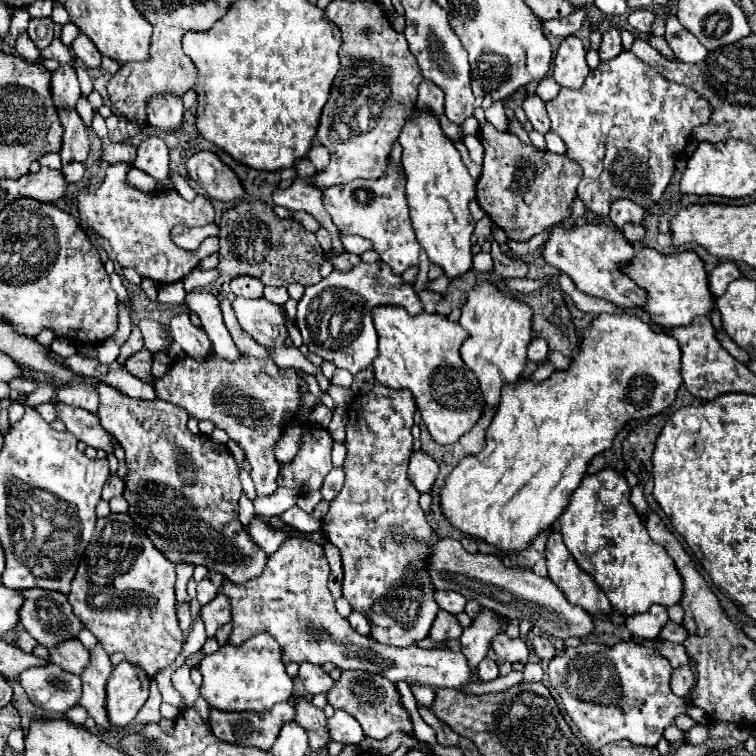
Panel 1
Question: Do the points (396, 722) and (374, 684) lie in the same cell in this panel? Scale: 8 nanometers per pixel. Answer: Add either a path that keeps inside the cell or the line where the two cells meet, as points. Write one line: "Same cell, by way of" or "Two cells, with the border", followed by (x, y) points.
Same cell, by way of (384, 721)

